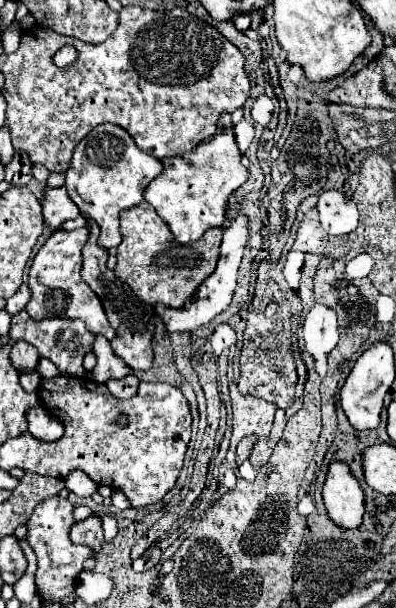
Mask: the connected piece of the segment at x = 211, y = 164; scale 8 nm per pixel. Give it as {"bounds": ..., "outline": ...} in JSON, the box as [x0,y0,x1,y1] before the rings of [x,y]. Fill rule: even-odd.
{"bounds":[145,113,247,245],"outline":[[[223,113],[219,117],[219,125],[217,125],[217,133],[203,141],[199,147],[195,147],[191,153],[183,155],[183,157],[167,157],[161,161],[163,163],[163,173],[153,179],[149,185],[147,185],[147,191],[145,191],[145,201],[149,205],[155,207],[155,211],[159,213],[159,217],[169,225],[175,241],[179,241],[181,245],[187,245],[187,243],[193,243],[193,241],[199,241],[203,237],[203,233],[211,227],[223,227],[225,223],[225,205],[227,205],[227,199],[229,195],[239,189],[245,181],[247,181],[247,169],[243,167],[241,163],[241,153],[237,149],[237,143],[235,143],[235,135],[233,135],[233,123],[231,123],[231,115],[229,113]]]}

